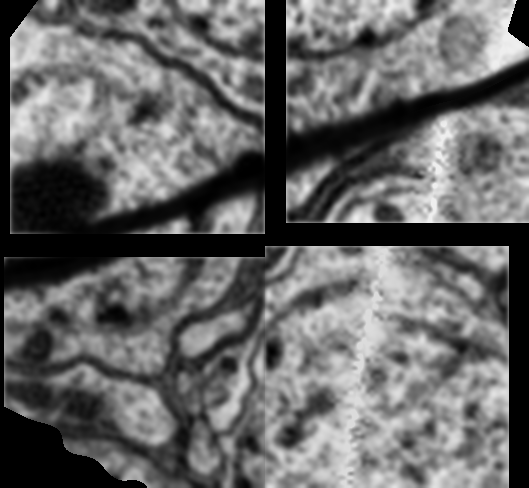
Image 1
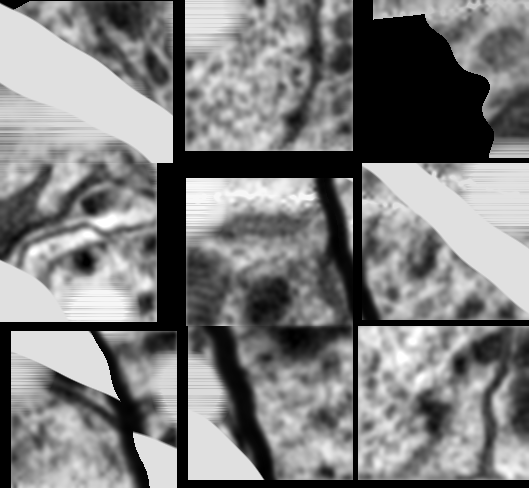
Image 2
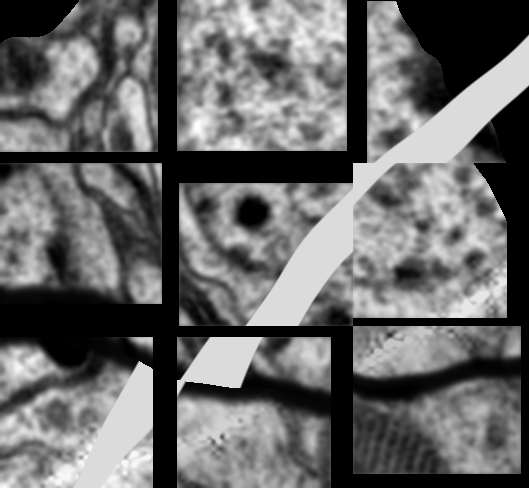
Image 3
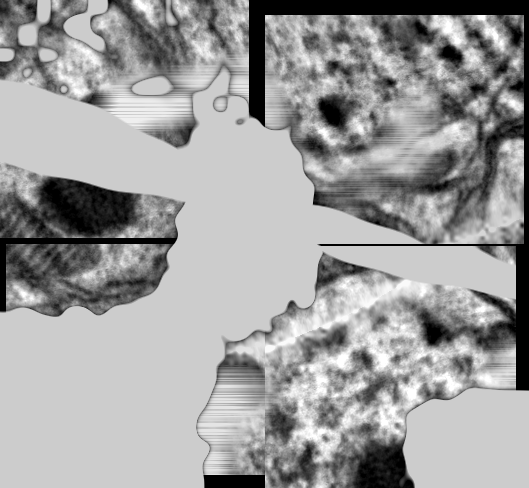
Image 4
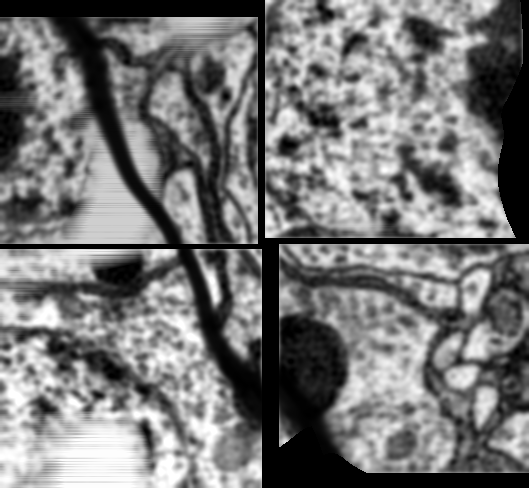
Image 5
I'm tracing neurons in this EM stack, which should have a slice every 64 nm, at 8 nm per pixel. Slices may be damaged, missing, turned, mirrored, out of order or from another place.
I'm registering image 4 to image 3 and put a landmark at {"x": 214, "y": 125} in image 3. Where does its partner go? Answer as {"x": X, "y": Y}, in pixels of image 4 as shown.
{"x": 394, "y": 99}

